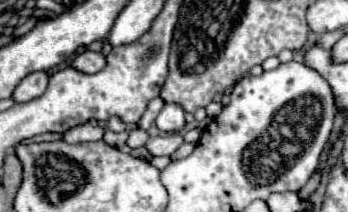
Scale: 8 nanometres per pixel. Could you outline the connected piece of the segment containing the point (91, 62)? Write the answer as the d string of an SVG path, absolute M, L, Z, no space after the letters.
M85 51L85 53L77 55L71 63L71 67L81 73L97 73L103 69L103 65L105 65L105 57L101 53L93 53L93 51Z

